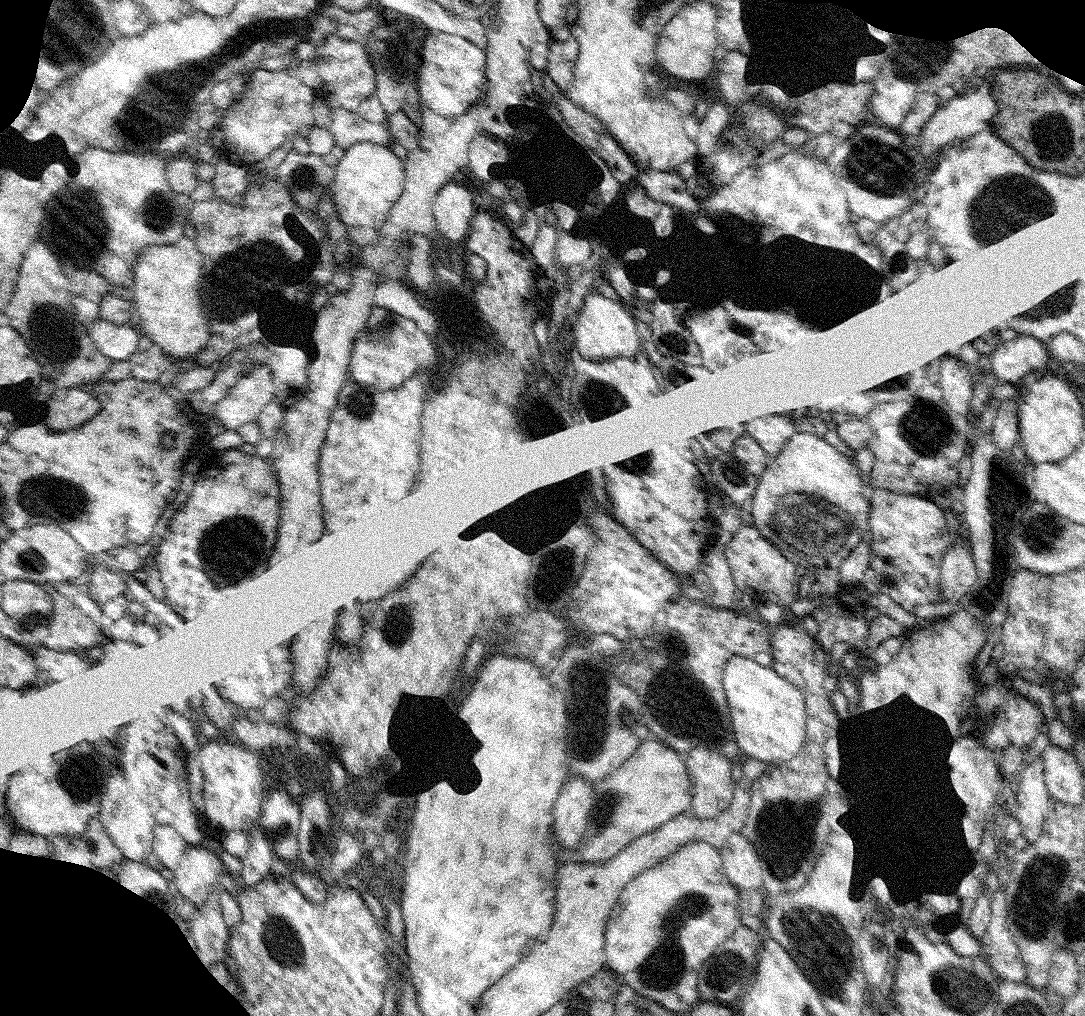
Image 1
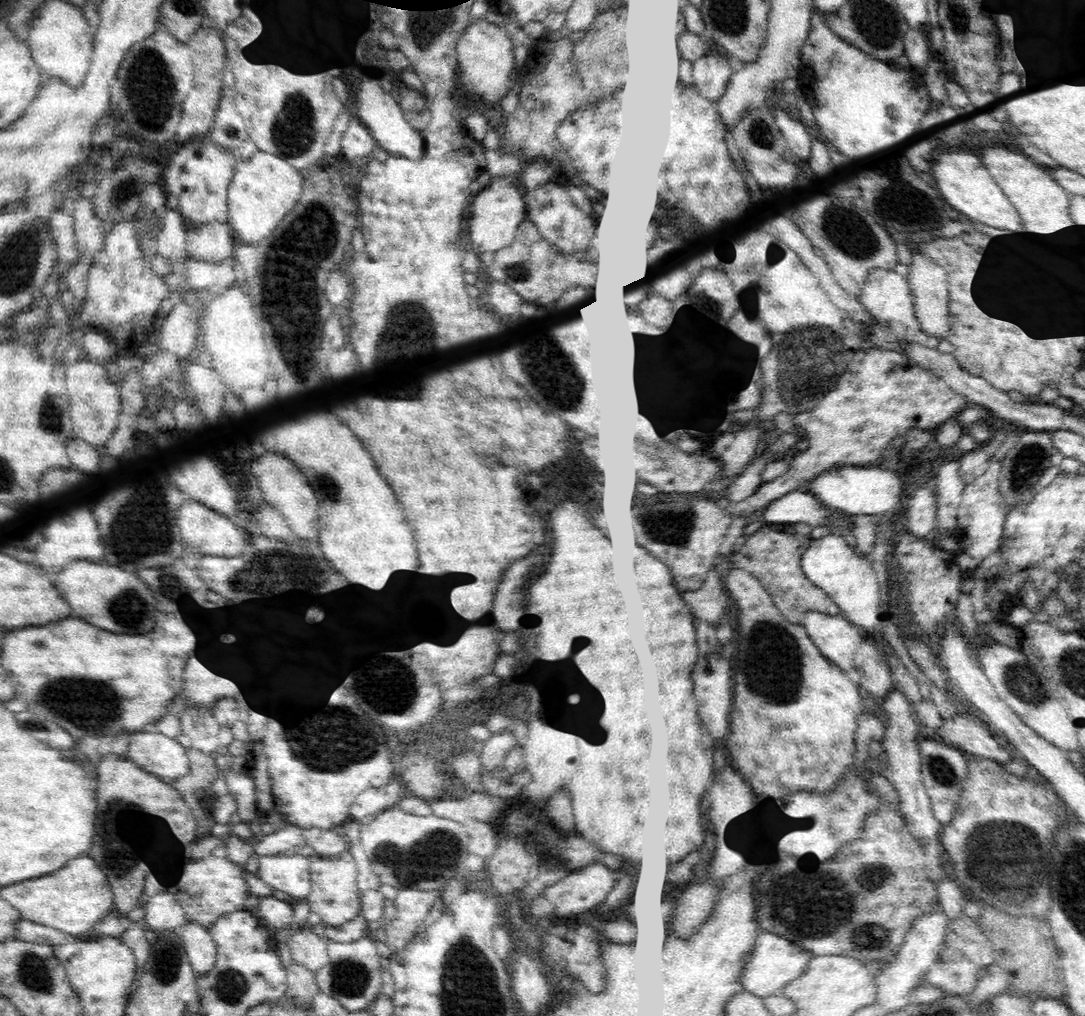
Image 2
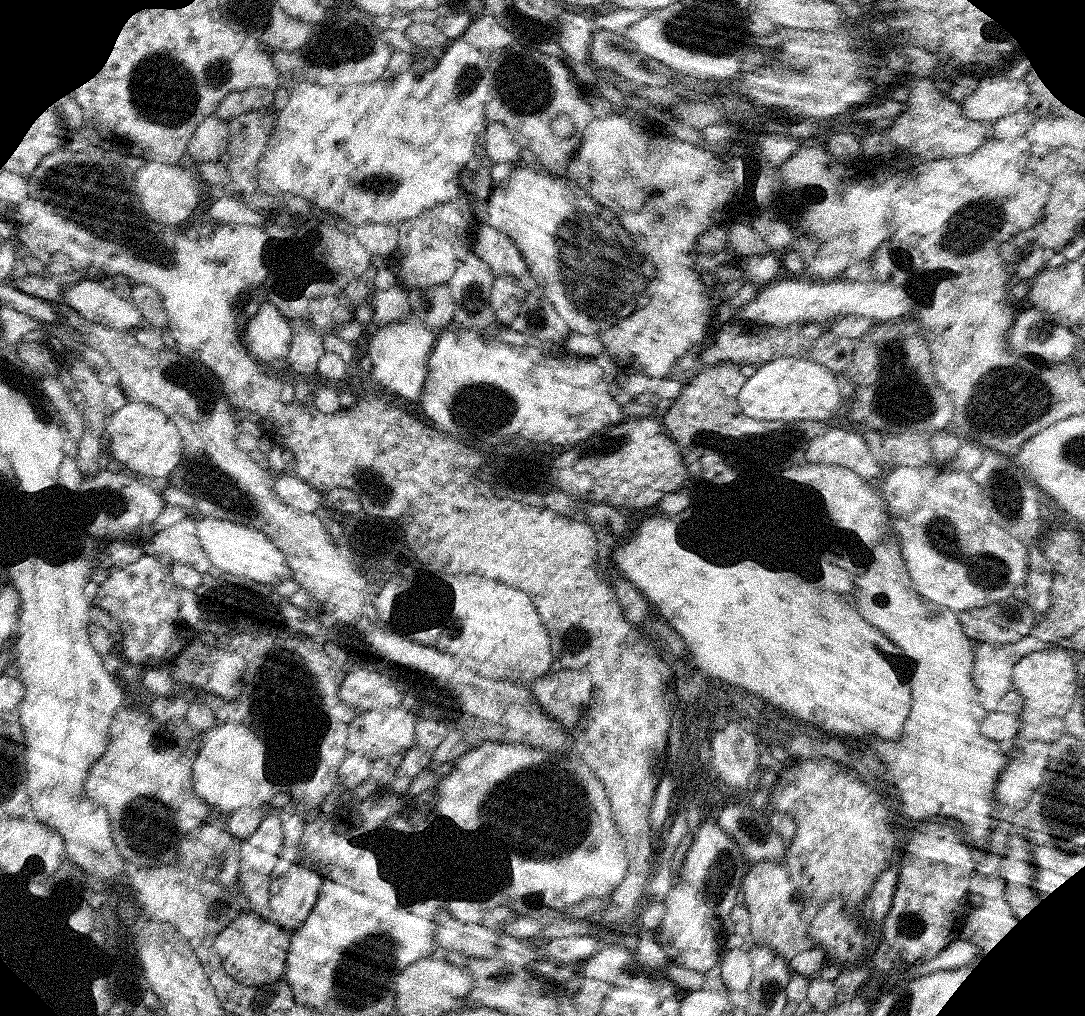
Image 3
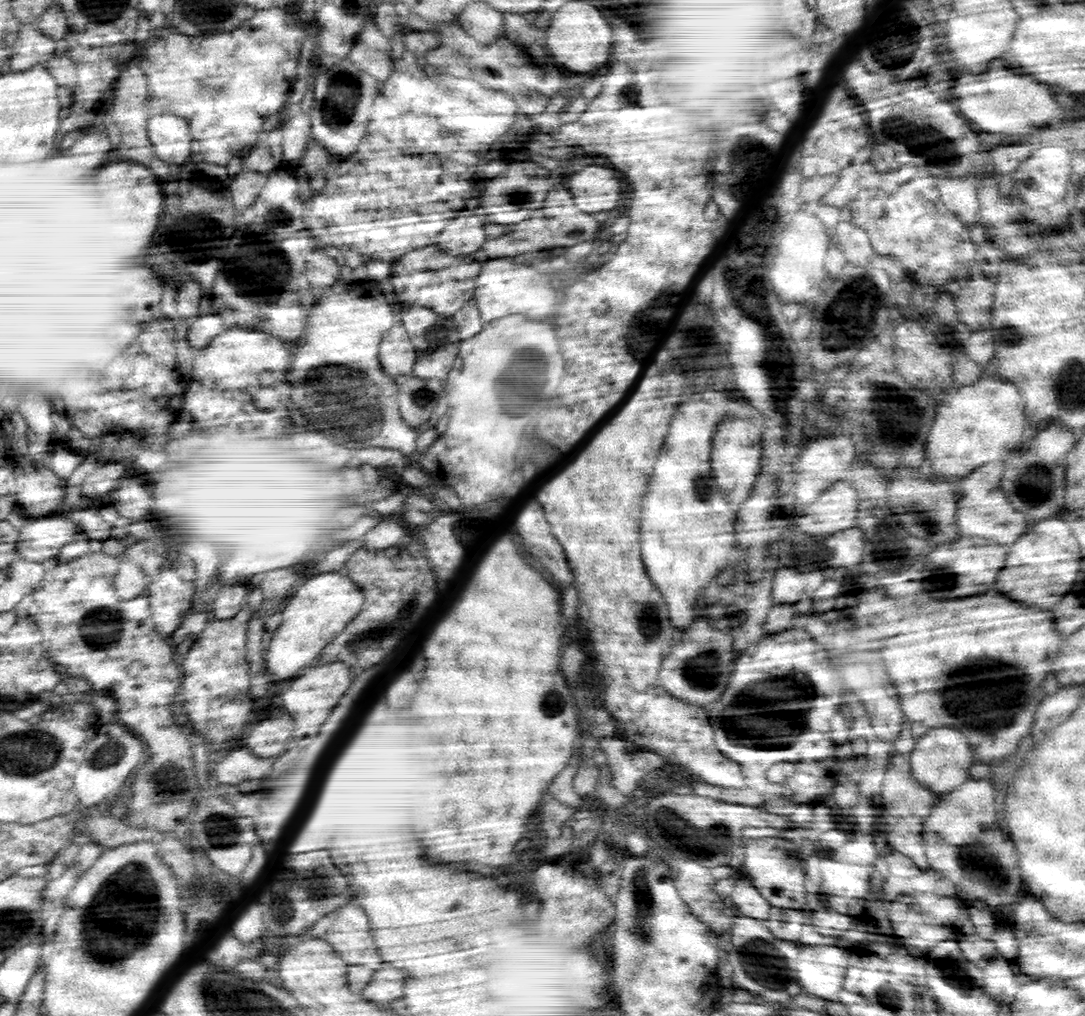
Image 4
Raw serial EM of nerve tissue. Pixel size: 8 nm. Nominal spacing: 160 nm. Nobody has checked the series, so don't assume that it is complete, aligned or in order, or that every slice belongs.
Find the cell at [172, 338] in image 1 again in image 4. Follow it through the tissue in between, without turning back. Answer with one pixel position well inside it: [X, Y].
[978, 426]

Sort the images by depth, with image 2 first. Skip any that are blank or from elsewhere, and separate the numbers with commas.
2, 4, 3, 1

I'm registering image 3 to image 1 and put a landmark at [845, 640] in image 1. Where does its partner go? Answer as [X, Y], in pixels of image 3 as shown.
[747, 291]

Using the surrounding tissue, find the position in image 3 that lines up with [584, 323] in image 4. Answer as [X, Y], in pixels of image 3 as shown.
[392, 420]

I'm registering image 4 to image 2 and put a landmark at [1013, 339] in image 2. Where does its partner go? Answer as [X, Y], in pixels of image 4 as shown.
[130, 405]

